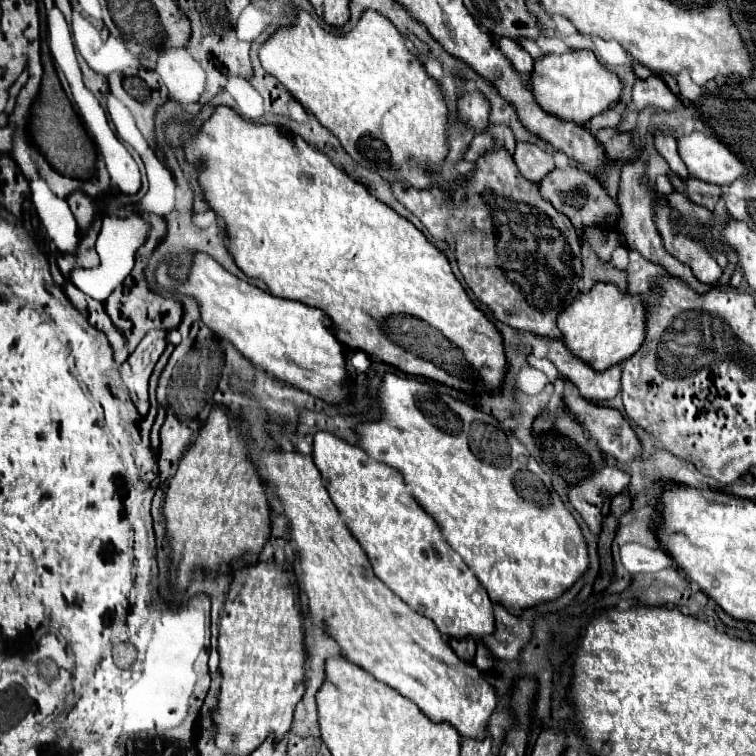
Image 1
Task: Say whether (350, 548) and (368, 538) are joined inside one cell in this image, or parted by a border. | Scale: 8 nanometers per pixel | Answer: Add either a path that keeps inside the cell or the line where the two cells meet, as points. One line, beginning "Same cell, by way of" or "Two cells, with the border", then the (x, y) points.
Two cells, with the border (330, 497), (338, 511), (342, 514), (348, 529), (350, 529), (352, 535), (358, 540), (366, 555), (368, 555), (376, 577), (390, 589)

